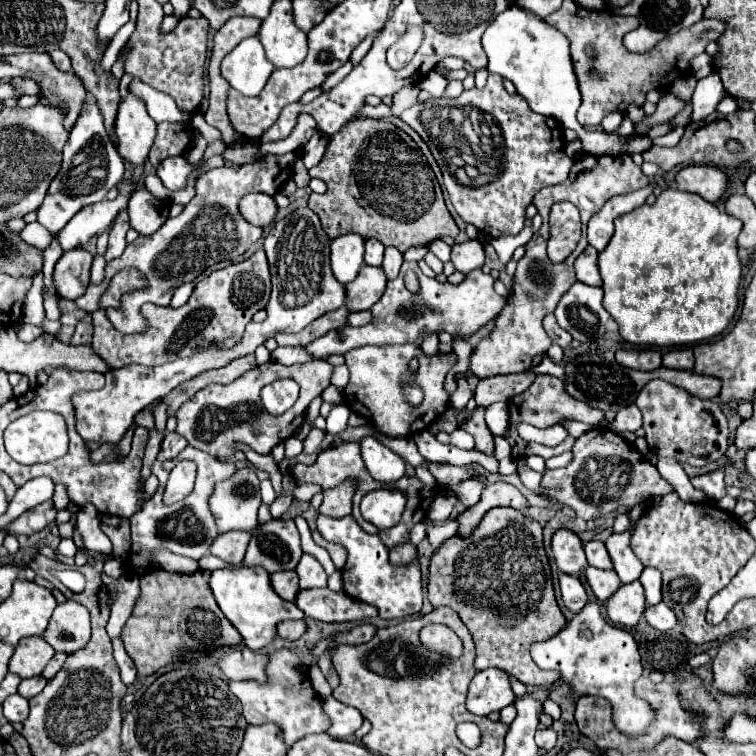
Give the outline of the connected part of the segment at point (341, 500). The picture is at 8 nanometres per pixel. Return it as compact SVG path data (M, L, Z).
M345 482L343 486L323 490L323 504L319 508L319 514L331 516L331 518L341 518L351 514L351 496L353 496L353 486Z

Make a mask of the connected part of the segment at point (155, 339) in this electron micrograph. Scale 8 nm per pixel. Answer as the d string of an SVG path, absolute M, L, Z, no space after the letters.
M257 250L249 260L227 266L209 274L195 288L187 304L181 308L145 304L141 314L147 328L139 334L121 334L113 328L103 306L93 312L93 350L109 366L119 368L123 364L143 364L157 366L175 362L179 358L193 356L197 350L205 348L233 348L245 334L245 326L251 322L253 314L267 306L271 294L269 264L263 250Z

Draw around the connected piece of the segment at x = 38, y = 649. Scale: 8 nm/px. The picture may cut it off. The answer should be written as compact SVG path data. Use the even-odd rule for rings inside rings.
M41 636L21 638L9 660L9 672L19 674L21 678L39 676L53 654L55 650Z

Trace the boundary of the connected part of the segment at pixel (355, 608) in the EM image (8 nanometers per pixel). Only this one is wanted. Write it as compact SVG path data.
M329 588L299 590L295 604L305 612L305 616L323 622L349 622L379 616L375 606L359 602L345 592L333 592Z

